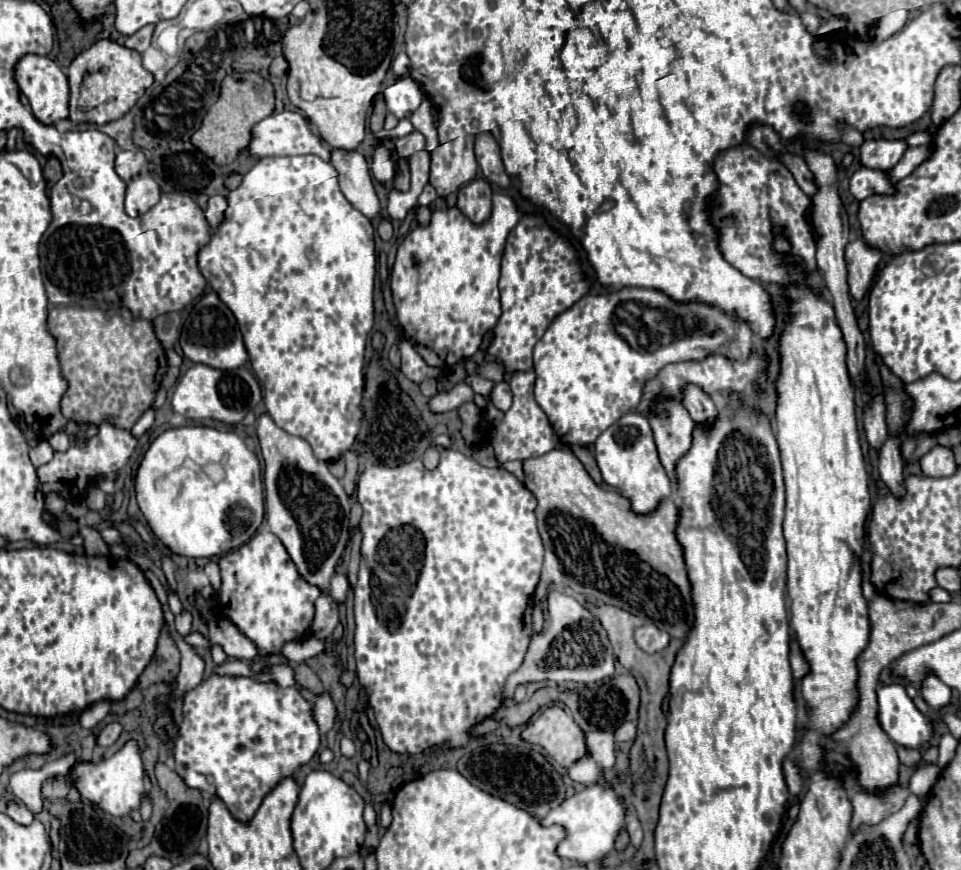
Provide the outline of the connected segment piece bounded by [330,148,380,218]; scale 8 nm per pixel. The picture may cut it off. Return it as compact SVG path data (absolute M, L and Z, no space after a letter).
M330 150L330 164L338 170L338 182L342 194L368 218L380 212L378 196L372 186L370 170L362 154L356 150Z

